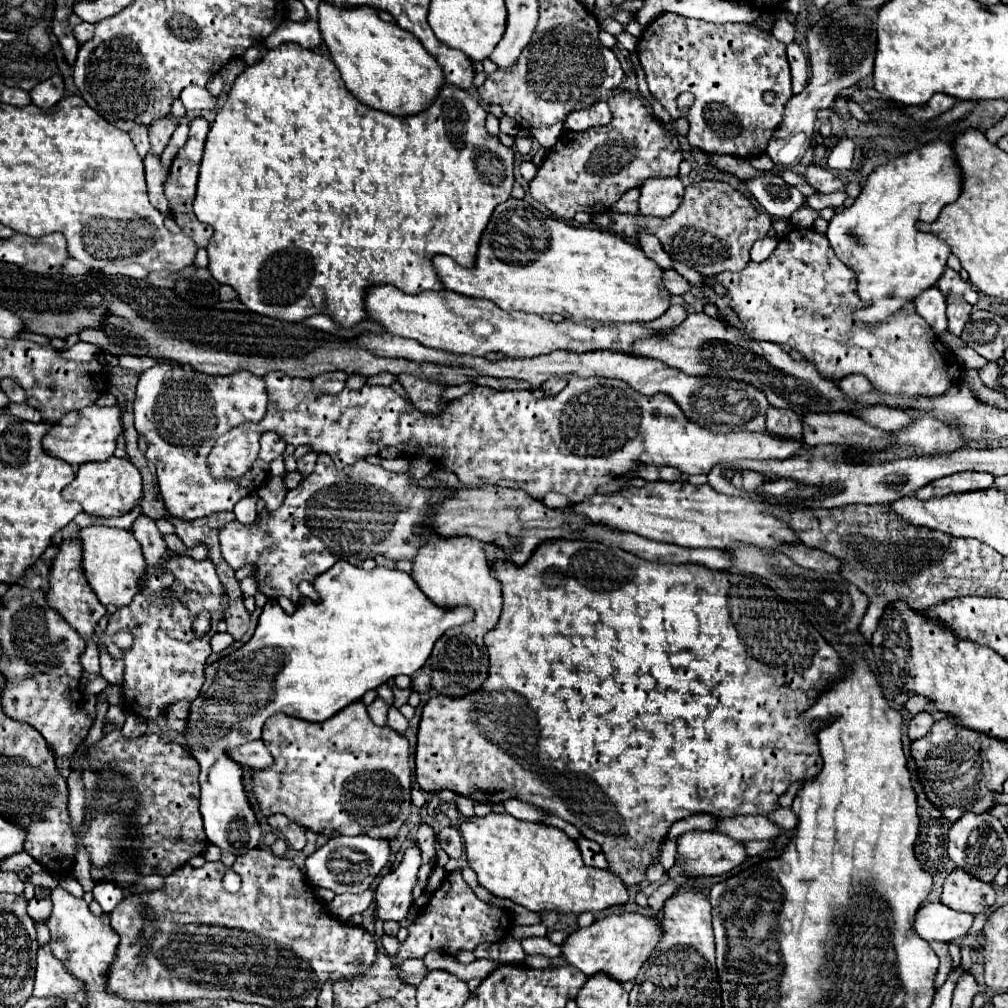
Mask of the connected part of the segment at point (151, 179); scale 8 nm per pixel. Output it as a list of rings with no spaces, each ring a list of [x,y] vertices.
[[[152,152],[146,154],[144,158],[144,168],[146,168],[146,182],[148,182],[148,196],[154,208],[158,208],[162,214],[168,214],[168,200],[164,196],[164,182],[168,176],[168,170],[160,166],[160,158],[154,156]]]

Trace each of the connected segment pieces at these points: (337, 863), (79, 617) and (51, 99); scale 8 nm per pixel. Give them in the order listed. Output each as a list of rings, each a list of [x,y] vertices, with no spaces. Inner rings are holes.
[[[340,836],[330,838],[324,846],[320,846],[312,856],[306,858],[306,878],[314,886],[330,888],[336,894],[362,894],[370,888],[372,880],[380,874],[380,870],[390,860],[390,842],[376,840],[370,836]]]
[[[80,540],[74,542],[66,542],[60,546],[58,556],[54,558],[54,564],[50,568],[50,588],[46,592],[46,604],[52,606],[54,610],[58,610],[58,614],[82,636],[82,638],[92,638],[98,626],[98,620],[106,614],[106,608],[98,602],[96,594],[92,592],[92,588],[88,586],[82,566],[80,566],[80,558],[82,558],[82,546]]]
[[[60,74],[50,76],[48,80],[40,82],[40,86],[36,86],[36,90],[30,92],[32,102],[44,110],[52,108],[62,96],[64,96],[64,80]]]

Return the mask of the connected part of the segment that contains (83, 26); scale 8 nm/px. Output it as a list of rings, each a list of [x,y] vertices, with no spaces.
[[[80,22],[78,26],[74,26],[74,36],[76,36],[76,40],[78,40],[80,44],[84,44],[88,38],[92,38],[92,30],[94,30],[92,24]]]

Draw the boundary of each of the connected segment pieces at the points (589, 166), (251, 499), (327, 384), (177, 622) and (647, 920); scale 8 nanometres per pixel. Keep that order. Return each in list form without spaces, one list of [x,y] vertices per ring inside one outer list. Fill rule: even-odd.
[[[618,90],[612,98],[608,98],[608,106],[612,112],[612,120],[606,126],[590,128],[586,132],[568,132],[558,144],[546,154],[536,178],[530,182],[530,194],[536,202],[544,204],[556,218],[572,220],[576,212],[600,214],[610,210],[618,198],[630,188],[640,188],[644,180],[654,176],[678,176],[678,166],[684,160],[680,140],[674,132],[666,130],[664,124],[650,114],[650,110],[640,100],[638,92]]]
[[[250,494],[248,498],[242,498],[236,506],[234,506],[234,514],[236,514],[236,520],[244,526],[254,526],[256,524],[256,500],[258,496],[256,494]]]
[[[336,370],[336,372],[326,372],[326,374],[320,374],[316,378],[312,378],[316,390],[320,392],[326,392],[326,394],[338,394],[344,390],[344,384],[346,384],[346,374],[342,370]]]
[[[168,550],[168,554],[162,558],[162,562],[158,566],[150,568],[148,574],[142,578],[140,590],[132,598],[132,602],[128,606],[118,608],[114,614],[110,614],[108,628],[106,628],[106,634],[102,636],[102,642],[108,648],[112,658],[124,660],[122,690],[124,690],[126,710],[130,710],[130,712],[134,712],[146,720],[152,720],[152,718],[162,714],[164,706],[178,702],[178,700],[192,702],[200,694],[200,686],[204,680],[202,668],[204,668],[212,650],[210,650],[210,638],[196,638],[194,636],[192,622],[194,622],[196,614],[206,610],[212,614],[212,630],[210,632],[216,632],[216,622],[222,616],[222,606],[220,606],[222,592],[224,592],[224,586],[218,580],[218,574],[216,574],[212,560],[198,562],[186,554],[174,554]],[[120,630],[130,630],[130,634],[134,636],[134,642],[128,650],[120,650],[114,644],[114,634],[118,634]]]
[[[624,912],[624,914],[612,914],[602,920],[596,920],[588,928],[578,928],[564,940],[564,956],[566,960],[582,970],[586,976],[592,976],[596,972],[604,972],[620,982],[634,980],[644,962],[648,960],[648,954],[656,948],[656,944],[662,938],[662,918],[656,916],[644,916],[638,912]]]

